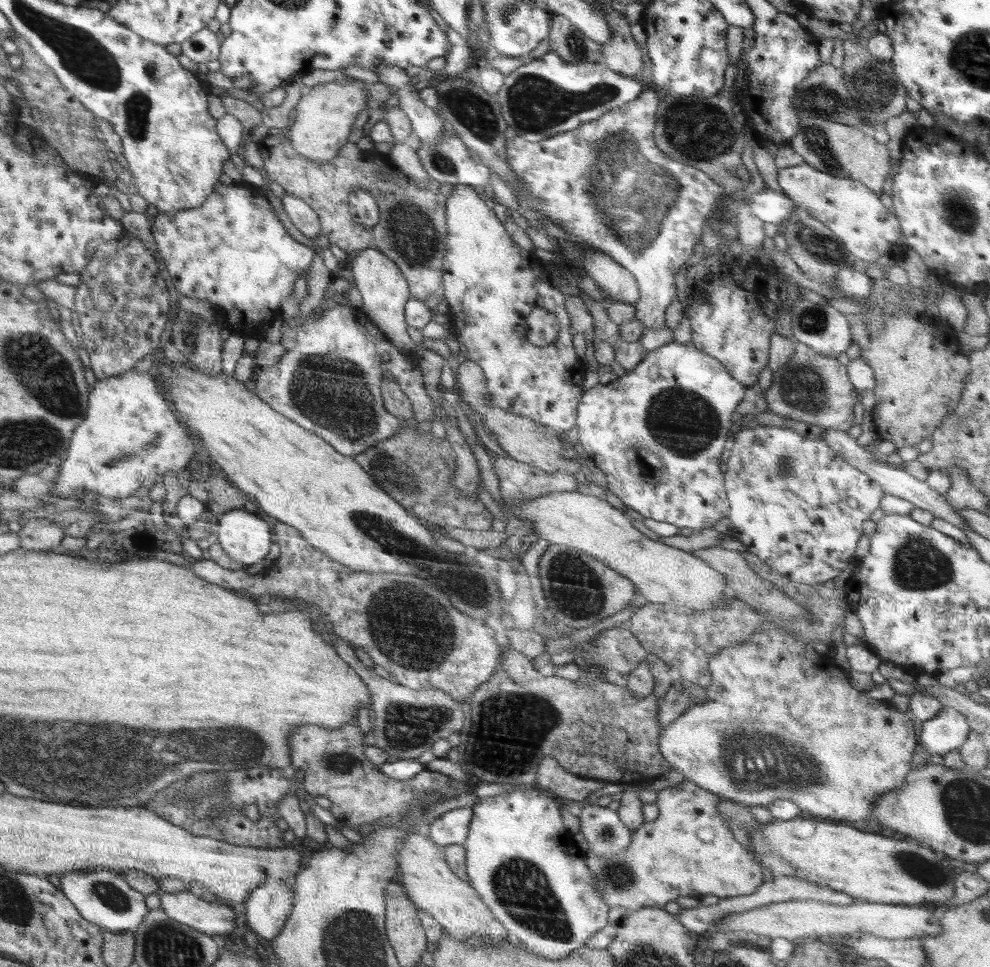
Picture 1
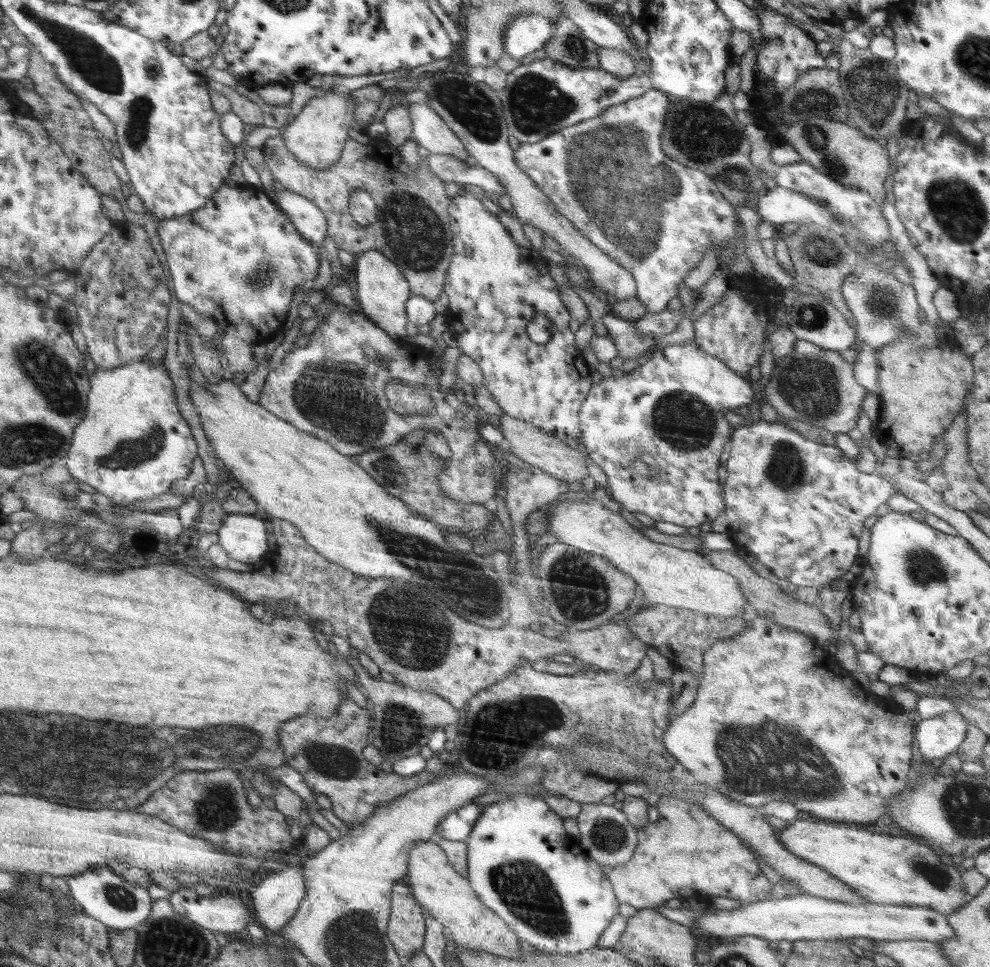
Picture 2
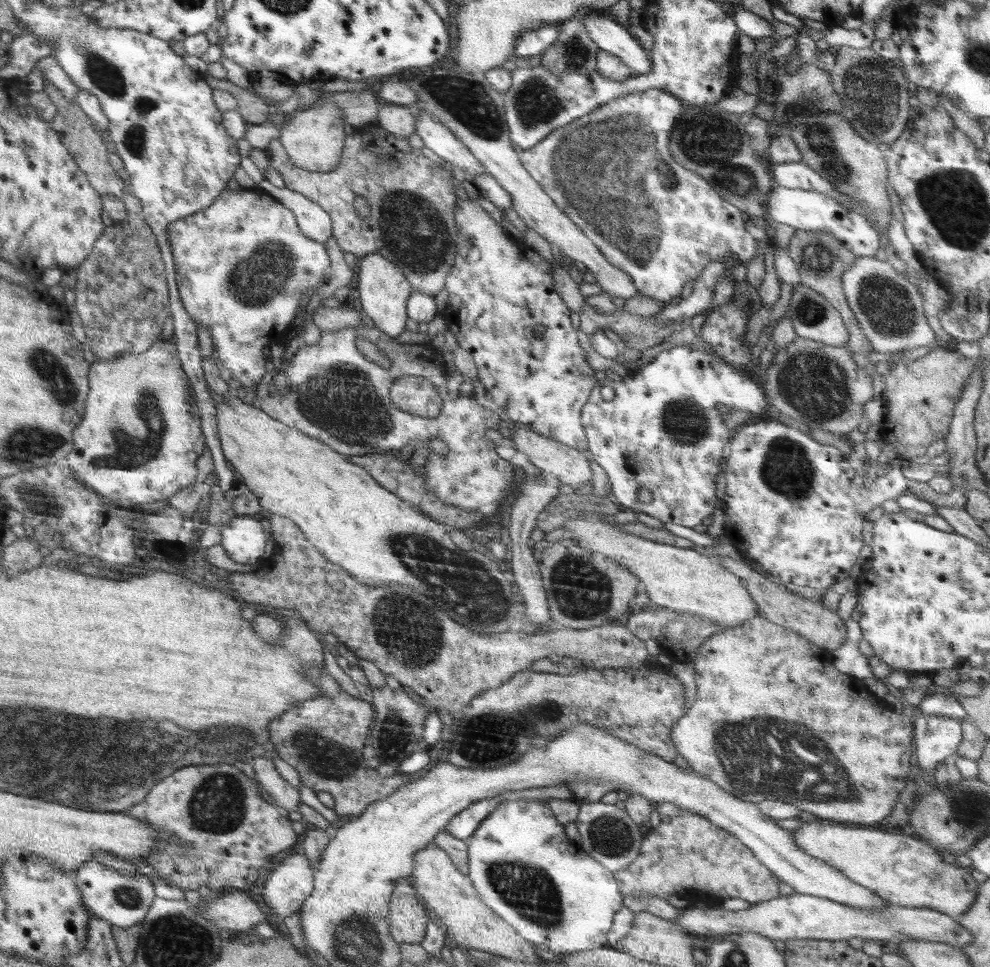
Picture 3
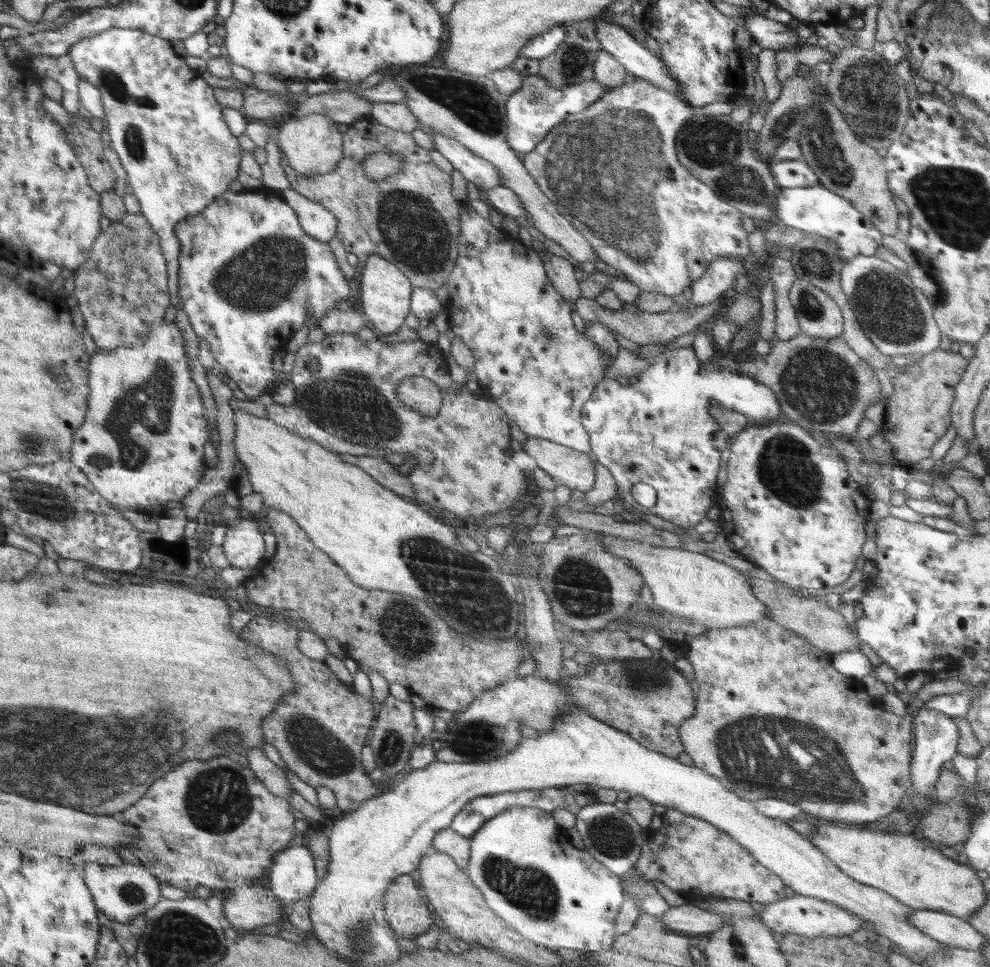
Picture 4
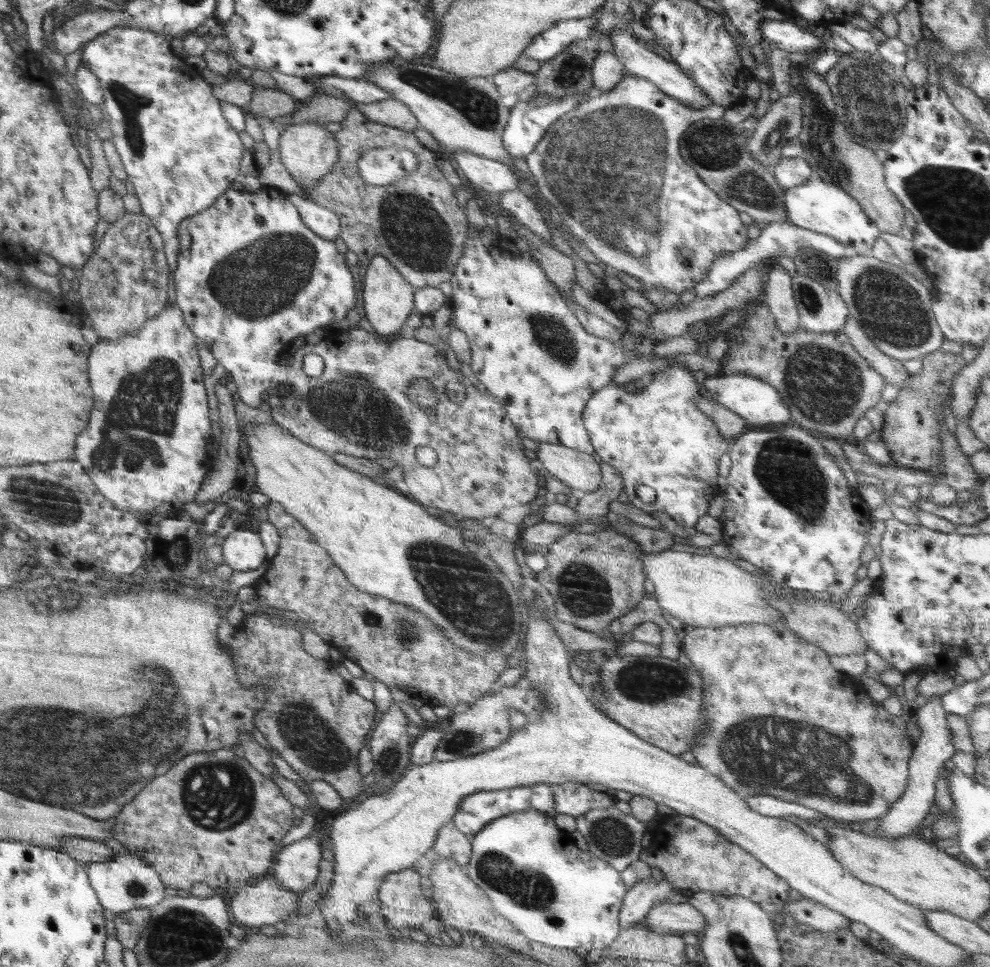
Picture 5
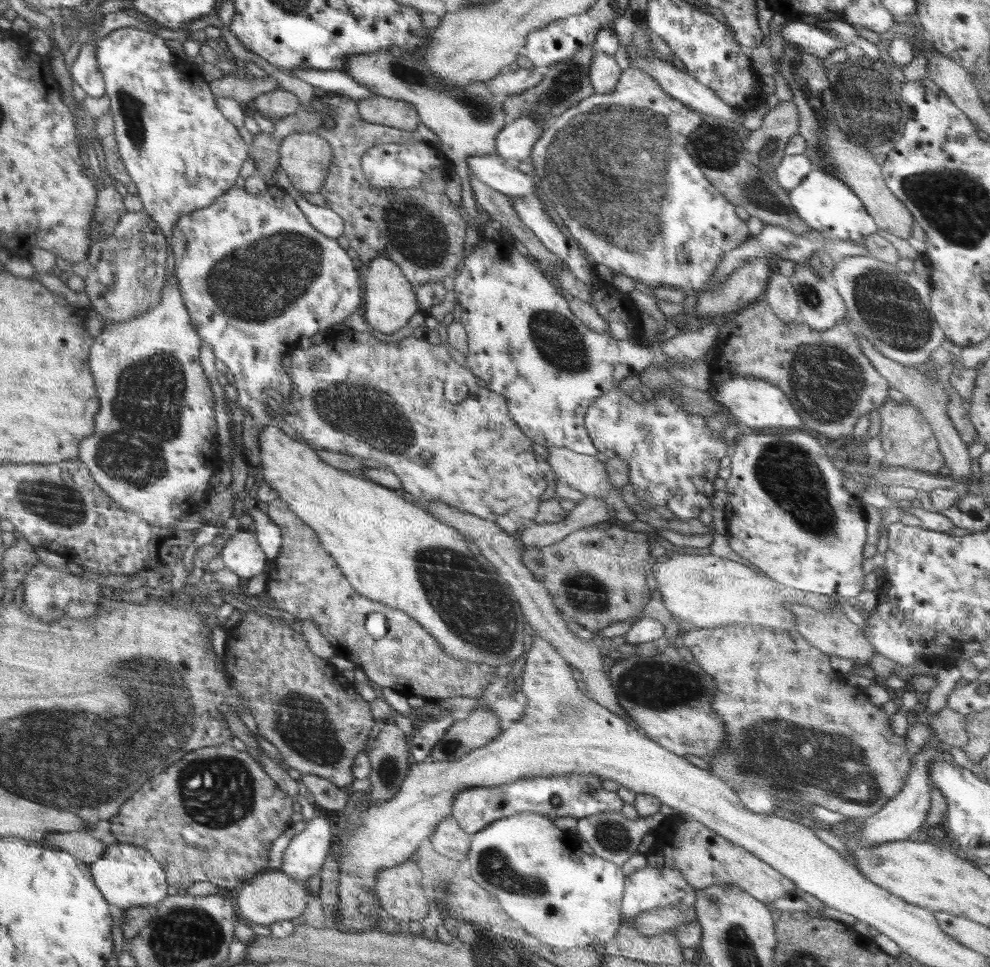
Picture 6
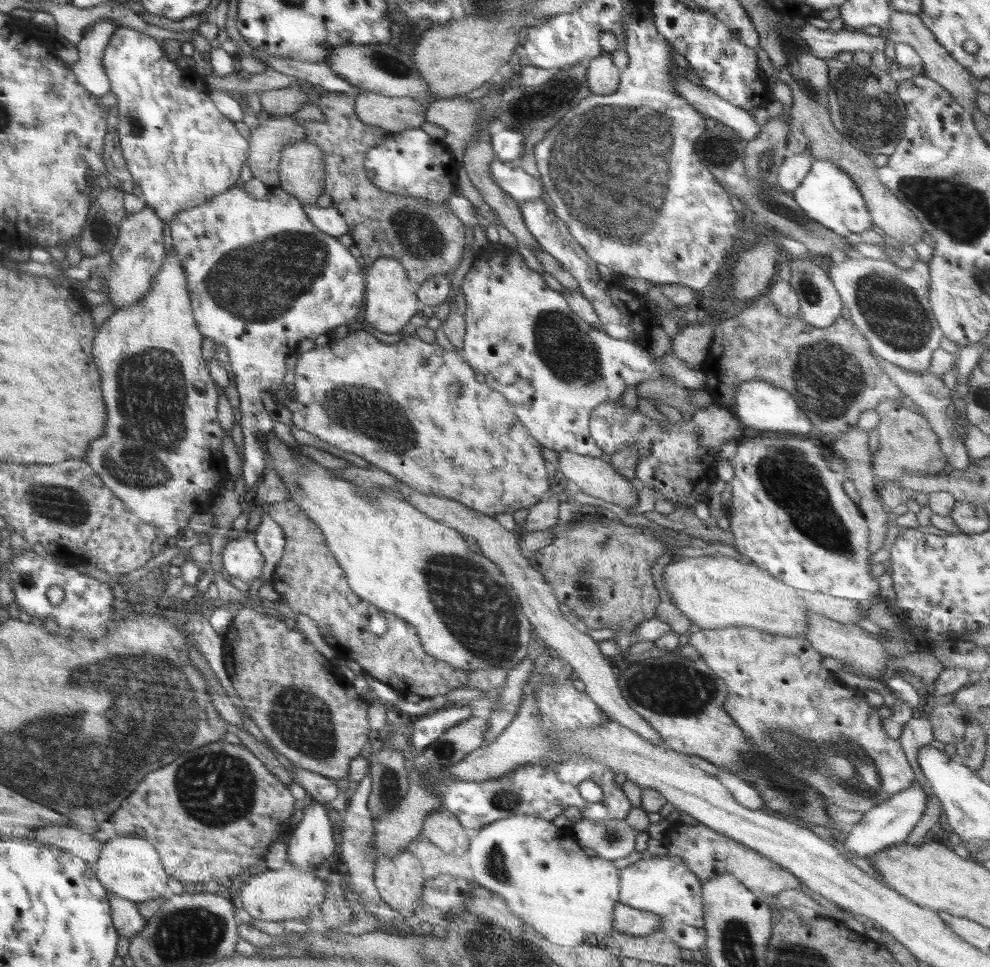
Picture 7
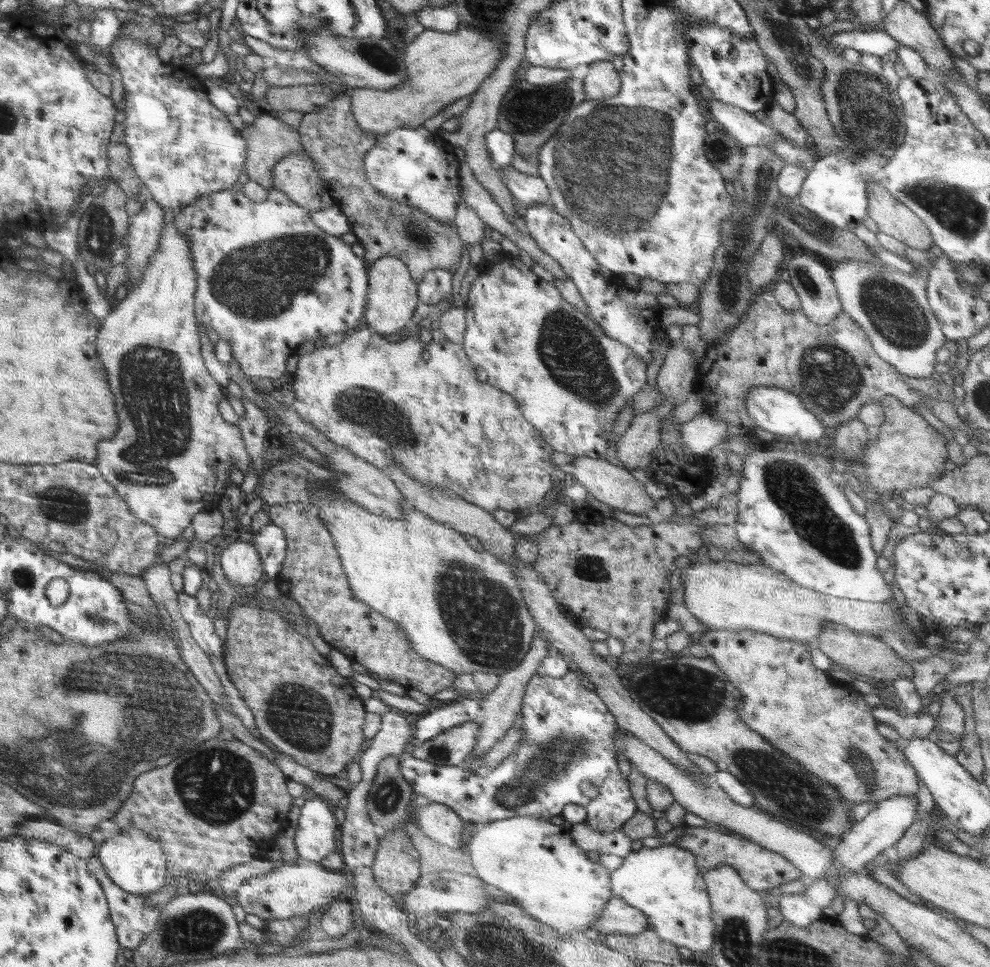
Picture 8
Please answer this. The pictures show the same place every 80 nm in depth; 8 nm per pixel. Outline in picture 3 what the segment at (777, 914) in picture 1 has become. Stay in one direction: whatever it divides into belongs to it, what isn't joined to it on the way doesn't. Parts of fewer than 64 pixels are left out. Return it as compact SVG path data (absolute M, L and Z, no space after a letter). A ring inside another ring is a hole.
M796 892L771 901L751 904L743 910L685 907L683 913L674 922L690 933L710 934L715 937L738 935L739 932L757 932L780 945L788 939L836 941L861 936L864 939L893 940L911 936L911 938L925 939L928 942L942 942L959 947L973 939L967 928L957 924L956 918L936 909L902 905L864 910L829 901L827 898Z

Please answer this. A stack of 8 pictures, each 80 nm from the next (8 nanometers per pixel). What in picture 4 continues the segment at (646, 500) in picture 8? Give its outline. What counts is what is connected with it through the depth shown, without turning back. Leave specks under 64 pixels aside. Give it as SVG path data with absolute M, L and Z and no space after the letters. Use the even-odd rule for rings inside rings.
M530 435L523 442L523 450L536 460L538 468L570 489L586 492L595 483L596 463L586 453Z

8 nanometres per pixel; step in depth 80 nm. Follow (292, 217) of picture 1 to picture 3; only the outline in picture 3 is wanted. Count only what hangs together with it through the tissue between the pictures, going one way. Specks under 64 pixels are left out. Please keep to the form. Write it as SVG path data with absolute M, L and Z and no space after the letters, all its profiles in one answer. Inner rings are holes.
M266 179L257 187L268 191L268 194L274 195L284 206L291 208L299 221L299 229L308 238L315 239L316 242L326 242L330 238L333 231L332 221L319 204L289 188L278 188Z

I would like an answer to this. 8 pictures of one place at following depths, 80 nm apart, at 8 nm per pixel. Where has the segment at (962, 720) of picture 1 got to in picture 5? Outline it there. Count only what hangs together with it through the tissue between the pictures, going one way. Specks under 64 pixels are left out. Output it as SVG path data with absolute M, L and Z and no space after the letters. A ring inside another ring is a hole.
M941 696L932 699L913 711L913 718L920 728L920 736L913 747L909 760L909 782L903 795L890 807L890 810L881 818L877 835L898 838L911 835L912 831L925 818L935 800L936 781L942 775L944 762L954 756L955 748L951 743L951 730L947 723L947 712L941 707Z

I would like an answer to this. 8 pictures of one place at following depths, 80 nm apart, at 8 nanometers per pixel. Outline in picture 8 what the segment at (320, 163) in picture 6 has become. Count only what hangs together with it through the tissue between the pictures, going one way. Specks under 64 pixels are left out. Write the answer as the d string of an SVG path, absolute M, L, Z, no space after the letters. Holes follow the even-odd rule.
M288 153L285 154L274 166L272 172L273 184L271 188L281 190L284 194L287 194L289 198L296 203L299 203L301 207L304 207L308 212L316 212L322 208L322 202L320 202L320 196L322 196L322 188L324 188L324 182L320 174L316 174L316 166L314 166L314 160L306 153Z

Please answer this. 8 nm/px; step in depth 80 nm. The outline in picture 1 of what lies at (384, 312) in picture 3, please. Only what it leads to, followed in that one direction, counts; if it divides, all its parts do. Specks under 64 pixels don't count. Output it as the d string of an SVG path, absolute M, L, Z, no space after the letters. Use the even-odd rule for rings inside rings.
M376 249L360 251L350 263L352 269L347 275L362 296L363 302L360 311L384 333L390 344L393 344L402 354L415 351L416 344L406 332L405 321L405 306L411 297L409 284L396 263Z

